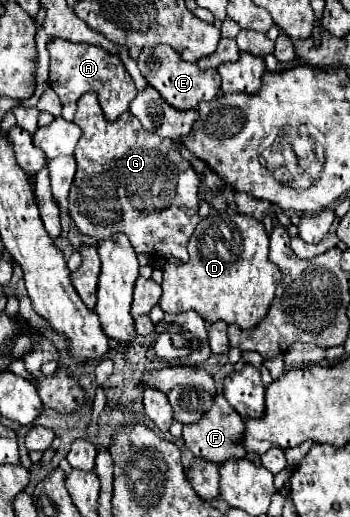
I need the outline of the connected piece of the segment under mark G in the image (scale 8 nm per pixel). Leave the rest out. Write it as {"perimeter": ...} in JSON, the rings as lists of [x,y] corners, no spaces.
{"perimeter":[[[85,93],[77,101],[75,123],[81,127],[83,135],[75,147],[77,173],[69,193],[69,217],[83,235],[91,235],[97,241],[109,239],[115,233],[125,233],[135,249],[135,253],[147,253],[163,259],[189,260],[187,241],[201,221],[197,215],[199,209],[199,177],[193,171],[191,163],[185,161],[179,153],[179,147],[173,147],[171,141],[161,139],[157,133],[149,133],[137,123],[137,119],[127,111],[117,121],[109,123],[103,117],[97,95]]]}

